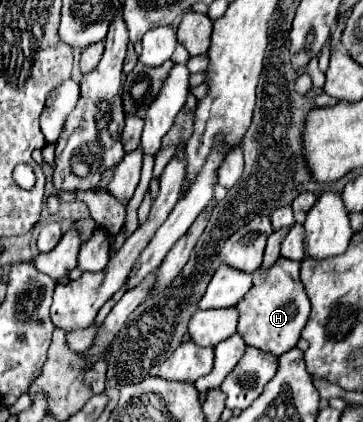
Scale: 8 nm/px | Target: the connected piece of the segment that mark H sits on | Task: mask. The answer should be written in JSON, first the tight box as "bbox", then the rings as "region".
{"bbox":[237,258,309,356],"region":[[[279,258],[267,276],[253,276],[251,292],[237,302],[239,326],[237,332],[243,336],[247,346],[271,352],[275,356],[285,354],[295,348],[299,334],[309,318],[309,298],[305,294],[303,282],[299,280],[299,262]]]}

